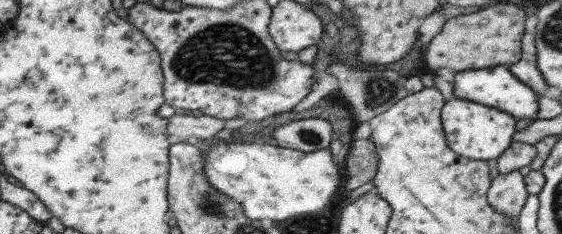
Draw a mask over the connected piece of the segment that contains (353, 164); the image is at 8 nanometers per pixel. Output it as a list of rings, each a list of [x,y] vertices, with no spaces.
[[[370,136],[353,140],[346,168],[348,192],[375,180],[378,172],[378,153],[376,143]]]

